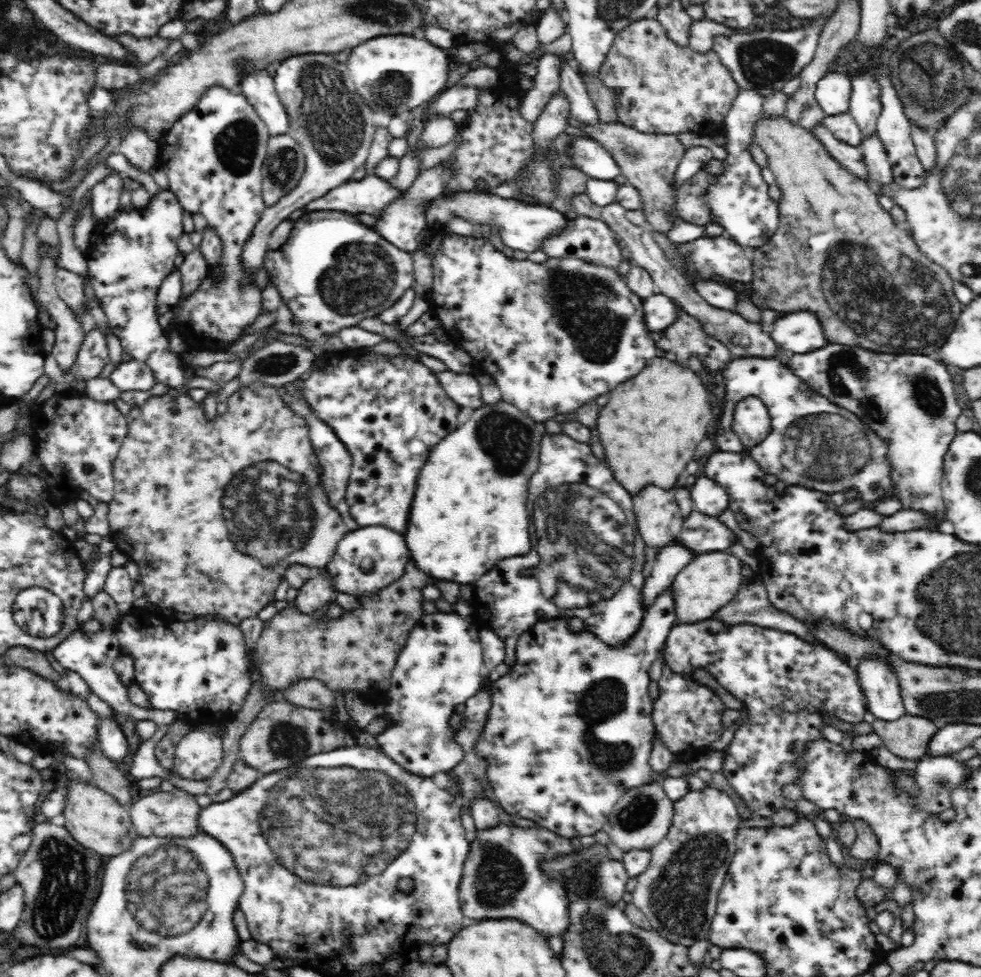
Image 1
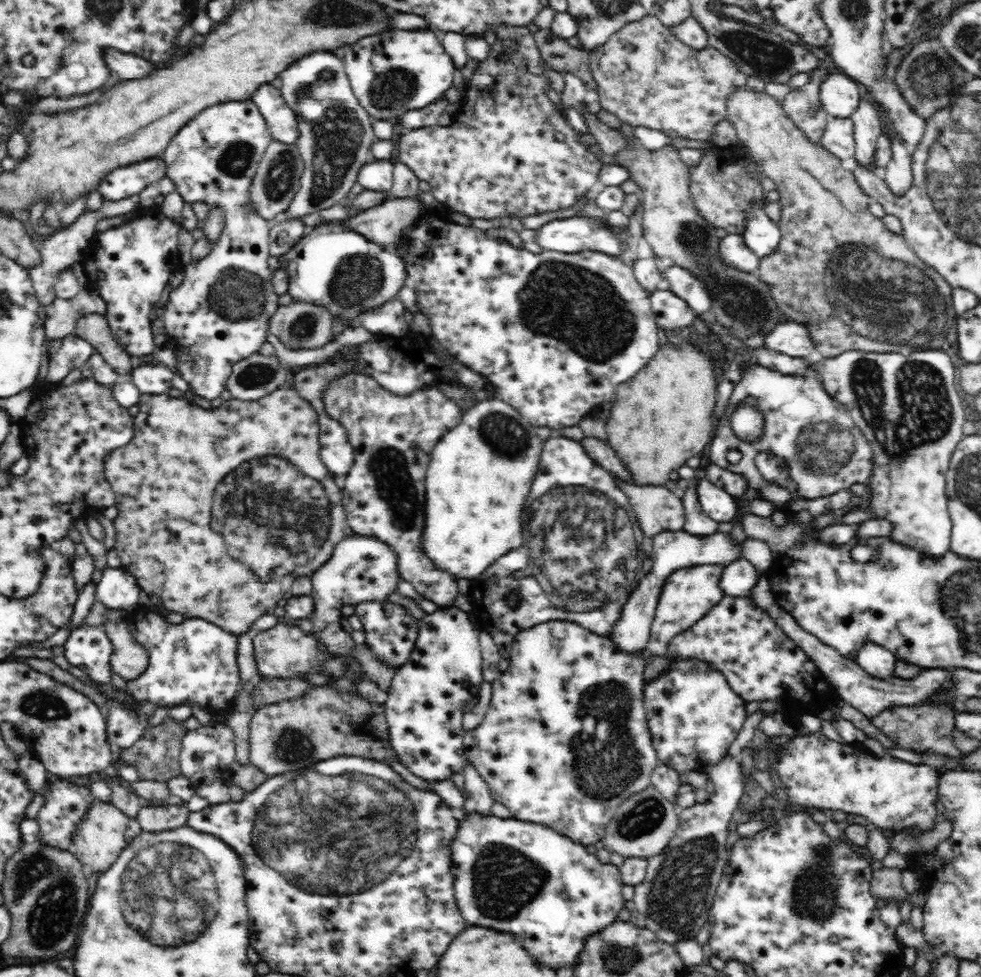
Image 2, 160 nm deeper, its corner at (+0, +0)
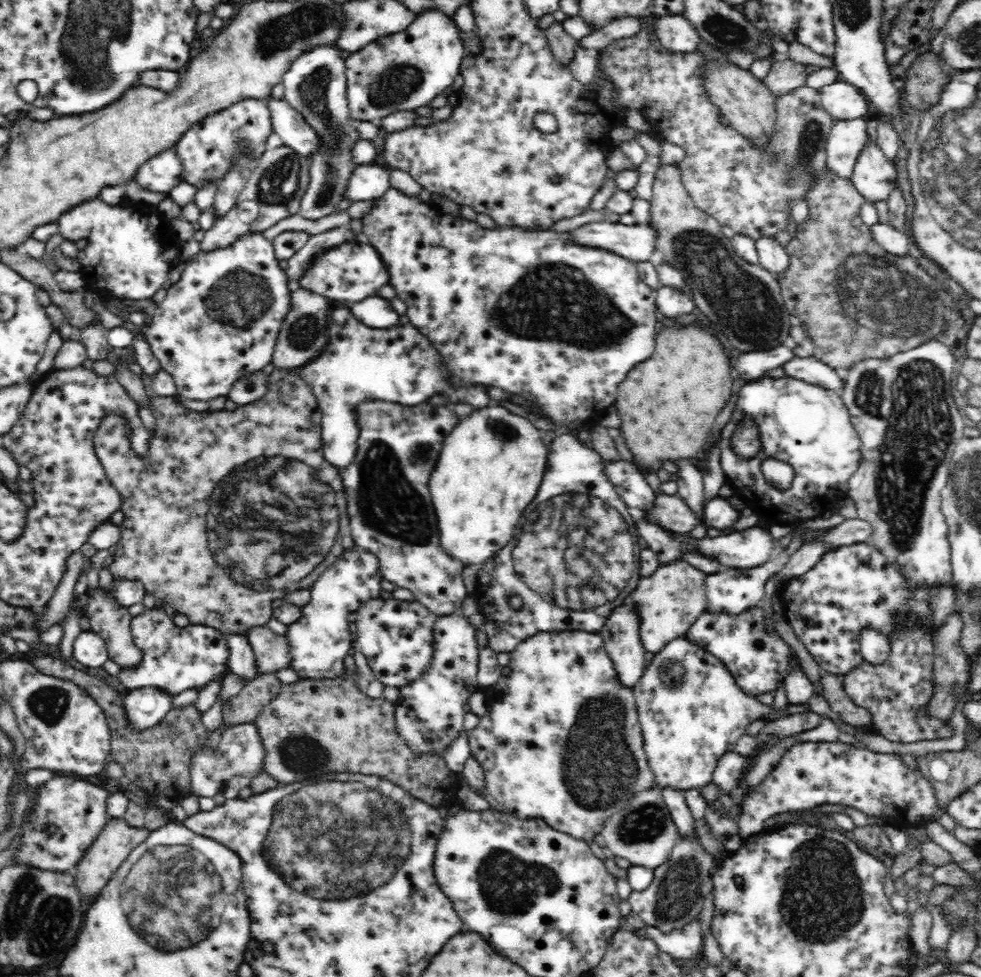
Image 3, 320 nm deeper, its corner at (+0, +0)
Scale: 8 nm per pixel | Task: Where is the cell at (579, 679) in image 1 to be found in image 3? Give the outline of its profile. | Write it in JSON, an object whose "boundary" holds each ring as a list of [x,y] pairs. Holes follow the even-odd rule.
{"boundary":[[[581,630],[539,631],[530,638],[519,642],[513,651],[510,651],[509,663],[501,670],[502,676],[496,684],[481,688],[486,697],[486,718],[479,719],[478,724],[468,732],[468,740],[473,756],[485,772],[485,789],[501,805],[503,812],[510,813],[521,819],[542,819],[554,830],[569,834],[578,840],[586,841],[597,839],[607,818],[616,812],[624,810],[630,799],[637,792],[654,787],[653,771],[646,758],[644,737],[639,720],[636,720],[637,705],[633,696],[633,689],[626,687],[617,677],[614,663],[610,661],[599,633],[590,633]]]}

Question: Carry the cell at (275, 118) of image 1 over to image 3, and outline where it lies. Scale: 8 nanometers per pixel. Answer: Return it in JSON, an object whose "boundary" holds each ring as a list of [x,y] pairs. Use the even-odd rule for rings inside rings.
{"boundary":[[[270,96],[267,98],[267,103],[273,130],[280,136],[282,142],[303,157],[312,158],[321,147],[319,134],[285,99],[277,100]]]}

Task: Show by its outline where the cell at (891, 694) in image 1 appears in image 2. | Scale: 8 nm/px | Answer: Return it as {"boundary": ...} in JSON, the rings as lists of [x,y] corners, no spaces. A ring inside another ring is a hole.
{"boundary":[[[866,642],[859,650],[857,663],[876,678],[892,677],[892,668],[898,659],[887,648],[874,642]]]}

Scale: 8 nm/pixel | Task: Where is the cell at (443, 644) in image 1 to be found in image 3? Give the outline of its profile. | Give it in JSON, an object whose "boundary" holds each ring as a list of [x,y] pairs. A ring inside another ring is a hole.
{"boundary":[[[460,612],[442,615],[434,623],[434,654],[429,669],[405,687],[399,687],[399,700],[395,704],[395,727],[399,736],[415,753],[445,752],[463,731],[468,699],[481,689],[477,681],[480,649],[476,643],[476,629]]]}

